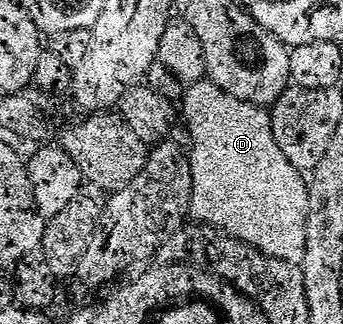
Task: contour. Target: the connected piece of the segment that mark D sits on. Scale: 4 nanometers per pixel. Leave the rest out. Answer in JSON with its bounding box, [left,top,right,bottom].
[181,79,310,262]

